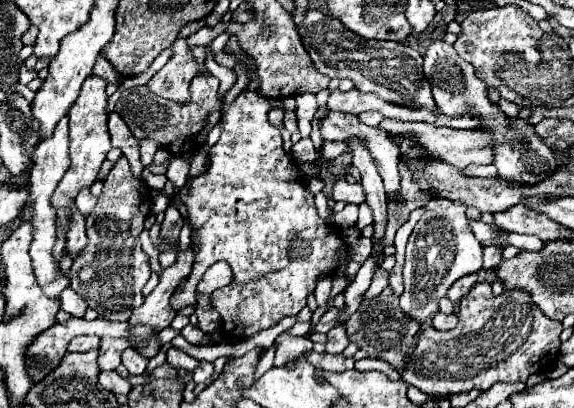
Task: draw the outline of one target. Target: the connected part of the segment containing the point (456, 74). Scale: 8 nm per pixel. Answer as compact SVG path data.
M434 40L426 46L424 74L432 86L436 106L442 114L478 116L478 120L482 122L480 130L492 134L494 166L498 168L498 174L502 178L508 178L508 180L514 180L520 184L538 184L538 180L544 180L546 176L550 176L550 172L554 172L554 168L556 168L554 152L550 152L546 142L534 132L534 126L520 116L516 116L516 118L506 116L500 110L500 106L488 98L488 86L476 76L474 66L470 62L462 60L450 44L446 44L444 40Z

